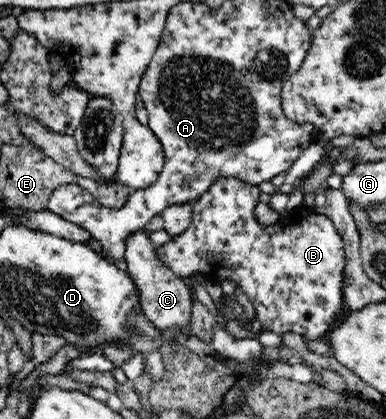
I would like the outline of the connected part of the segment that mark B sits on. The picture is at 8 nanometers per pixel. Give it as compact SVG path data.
M233 177L219 179L192 203L189 227L157 247L157 256L175 275L196 274L207 282L231 281L236 287L240 286L253 302L256 317L265 331L281 336L293 331L306 341L321 341L347 312L343 302L346 254L341 234L325 214L316 214L303 205L295 208L293 219L282 217L276 224L263 226L255 216L261 193L257 184L243 183Z

